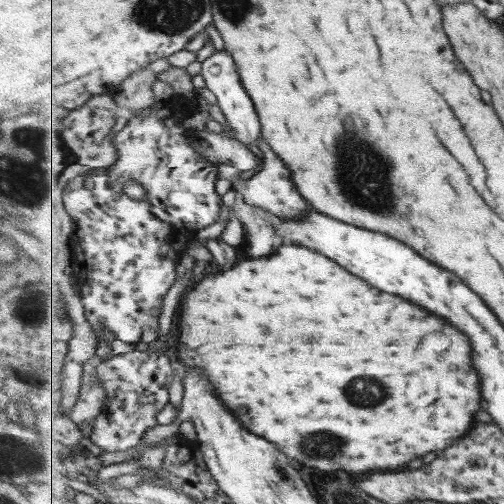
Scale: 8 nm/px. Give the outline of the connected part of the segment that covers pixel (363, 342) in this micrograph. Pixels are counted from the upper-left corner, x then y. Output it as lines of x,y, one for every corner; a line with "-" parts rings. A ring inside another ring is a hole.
281,246
277,250
277,254
269,256
269,258
259,258
259,260
245,260
245,262
239,262
231,272
219,272
219,274
211,274
207,276
193,292
189,292
187,296
183,296
183,316
181,316
181,336
179,336
179,358
183,364
191,364
191,366
199,366
199,368
205,368
205,372
209,372
209,376
213,376
213,384
217,384
217,392
221,392
221,396
225,396
225,402
229,404
229,408
233,408
233,412
237,412
237,416
241,416
241,422
245,424
245,428
249,428
251,432
257,432
259,436
265,436
267,440
273,440
275,444
281,444
281,448
285,448
285,454
287,456
293,456
295,460
307,464
307,466
317,466
319,470
347,470
347,472
355,472
355,474
363,474
363,472
375,472
375,470
393,470
393,472
399,472
403,468
409,466
411,458
415,460
417,456
421,458
423,454
429,454
429,452
437,452
437,450
447,450
451,446
455,446
475,424
475,414
481,410
481,402
483,402
483,390
481,390
481,376
473,364
473,346
471,346
471,340
467,334
463,334
459,328
451,326
447,320
443,320
441,316
437,314
431,314
427,312
425,308
421,306
415,306
411,304
409,300
405,298
399,298
399,296
393,296
389,292
381,292
379,288
371,286
369,282
365,282
363,278
359,276
353,276
349,270
345,270
343,266
339,266
335,260
323,256
323,254
317,254
314,250
309,248
301,248
301,246

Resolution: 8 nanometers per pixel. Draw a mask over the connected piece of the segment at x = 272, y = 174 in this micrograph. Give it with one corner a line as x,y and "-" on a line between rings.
261,134
256,145
263,153
264,168
261,172
257,172
247,180
241,180
241,173
235,167
226,164
217,164
219,174
217,178
226,179
230,182
231,187
237,195
243,197
243,201
251,206
263,207
269,212
277,215
277,217
290,218
290,220
300,220
308,214
307,200
297,189
295,181
293,181
293,173
288,165
271,149
271,146
266,142
265,137

